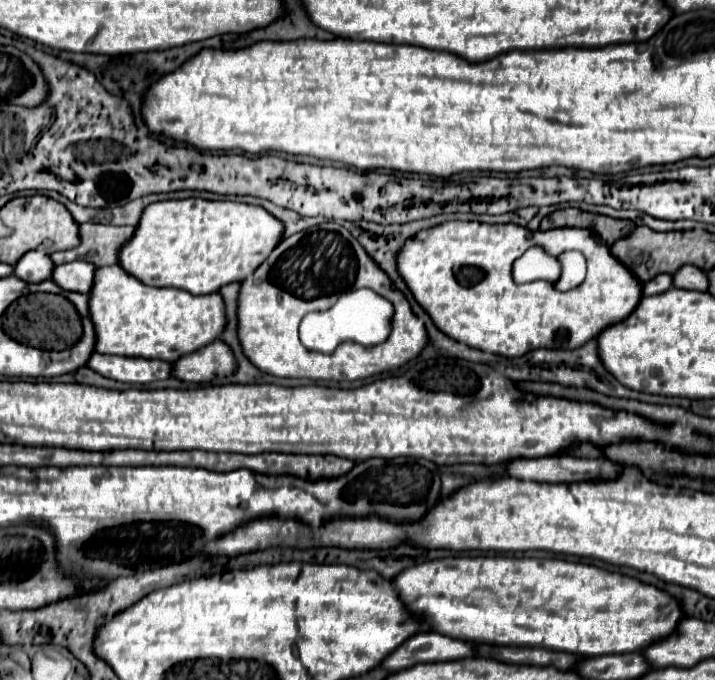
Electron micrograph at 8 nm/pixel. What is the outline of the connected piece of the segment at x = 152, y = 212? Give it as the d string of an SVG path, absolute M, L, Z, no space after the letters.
M173 199L149 203L135 227L135 233L121 245L117 259L129 275L149 287L175 287L193 295L215 293L219 287L253 277L253 269L265 261L283 233L281 221L269 217L261 207L235 201L205 201L205 199Z

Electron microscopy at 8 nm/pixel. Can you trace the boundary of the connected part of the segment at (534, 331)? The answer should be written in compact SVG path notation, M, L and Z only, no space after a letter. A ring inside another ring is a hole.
M445 221L445 223L439 223L435 227L429 227L429 229L419 231L415 237L411 237L411 239L407 239L403 243L403 247L397 253L397 271L403 277L403 281L407 283L409 291L415 297L415 301L429 313L431 321L437 325L439 331L443 331L447 337L451 337L451 339L455 339L459 343L465 343L465 345L475 347L475 349L481 349L481 351L489 351L489 353L495 353L495 355L503 355L503 357L521 357L527 351L533 351L533 349L539 349L539 347L547 347L547 349L577 349L583 343L587 343L589 339L595 339L607 325L613 325L617 321L623 321L637 307L637 303L641 299L641 283L633 277L633 273L629 273L629 269L617 265L617 259L611 257L609 247L603 243L603 239L597 237L595 233L589 233L589 229L575 229L575 227L551 229L551 231L529 231L527 227L519 227L519 225L513 225L513 223L507 223L507 225L487 225L487 223L479 223L479 221L469 221L469 223L467 221ZM533 245L545 249L545 253L549 253L549 255L559 255L559 253L563 253L567 249L581 251L583 257L587 259L587 277L585 277L585 281L579 287L571 289L569 293L567 291L565 293L555 291L545 281L531 281L531 283L517 285L513 281L513 263L515 263L517 257L521 257Z

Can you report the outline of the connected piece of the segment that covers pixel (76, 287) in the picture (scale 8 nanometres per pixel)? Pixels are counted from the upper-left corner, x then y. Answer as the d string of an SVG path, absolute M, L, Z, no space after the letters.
M73 261L65 265L57 265L51 273L51 281L55 281L63 291L89 293L89 285L93 285L95 265L85 265L85 261Z

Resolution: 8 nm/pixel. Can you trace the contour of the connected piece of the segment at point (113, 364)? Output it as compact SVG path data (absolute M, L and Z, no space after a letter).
M93 353L87 361L87 367L103 377L123 383L151 383L171 377L171 363L149 361L141 357L133 359L133 357Z

